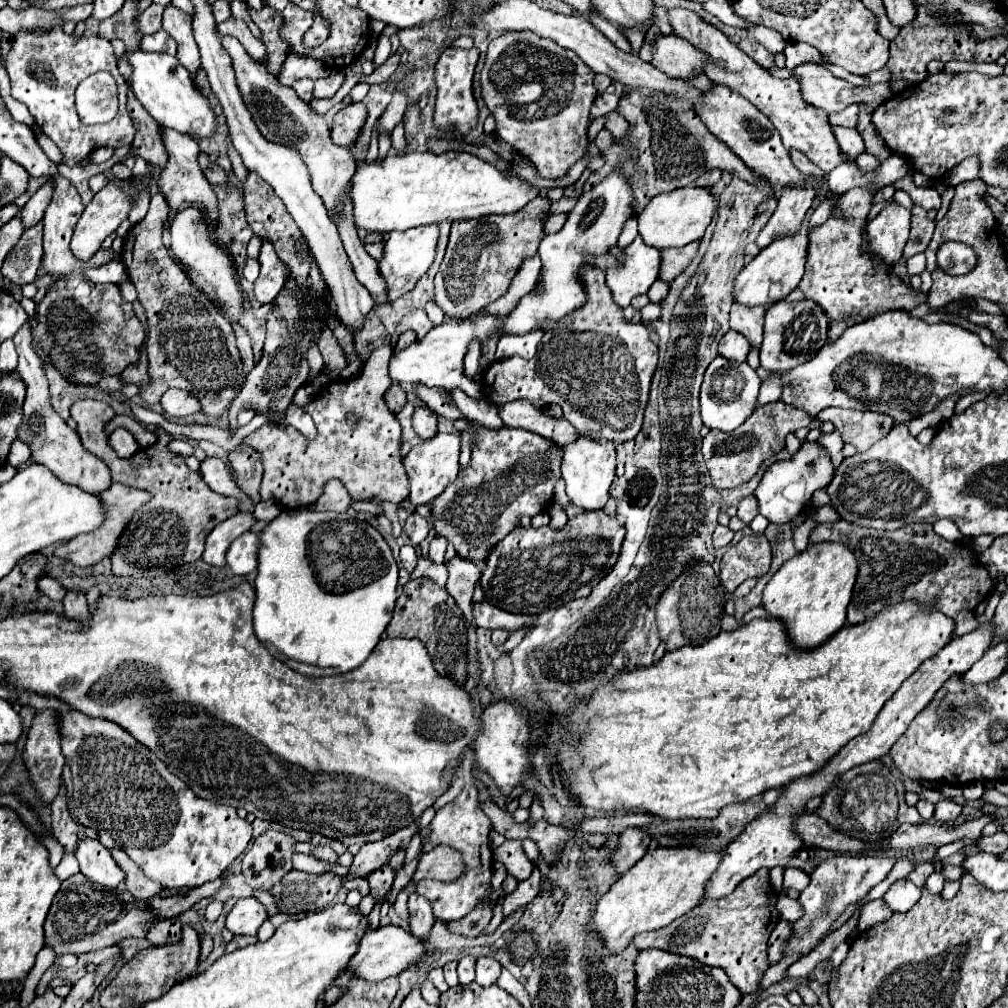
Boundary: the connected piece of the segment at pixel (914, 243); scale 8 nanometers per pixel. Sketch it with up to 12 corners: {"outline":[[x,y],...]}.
{"outline":[[920,205],[912,207],[912,231],[904,257],[924,253],[934,233],[934,221]]}

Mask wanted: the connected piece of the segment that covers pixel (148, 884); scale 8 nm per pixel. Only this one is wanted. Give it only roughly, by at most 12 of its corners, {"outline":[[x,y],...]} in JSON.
{"outline":[[112,849],[114,861],[126,873],[126,889],[136,899],[152,899],[162,885],[144,877],[122,849]]}

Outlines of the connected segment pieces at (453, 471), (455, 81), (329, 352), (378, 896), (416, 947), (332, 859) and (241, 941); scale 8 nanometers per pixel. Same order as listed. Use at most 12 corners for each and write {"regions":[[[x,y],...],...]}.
{"regions":[[[460,435],[422,441],[404,457],[414,507],[458,475]],[[450,47],[436,65],[434,123],[468,135],[480,51]],[[326,327],[318,337],[324,363],[330,367],[330,377],[346,367],[344,353],[336,335]],[[388,865],[368,875],[370,895],[384,903],[394,881]],[[386,925],[360,939],[346,971],[370,983],[400,975],[424,941]],[[317,846],[310,855],[336,863],[338,855],[329,846]],[[234,936],[225,952],[257,942],[256,936]]]}

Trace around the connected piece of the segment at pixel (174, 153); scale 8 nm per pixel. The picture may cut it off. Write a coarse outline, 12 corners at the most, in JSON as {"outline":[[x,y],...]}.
{"outline":[[162,131],[168,165],[160,189],[170,207],[200,205],[220,223],[212,185],[198,165],[198,143]]}

